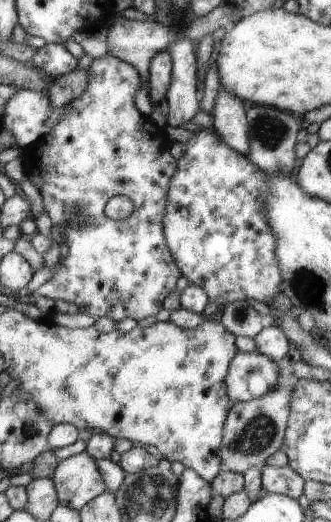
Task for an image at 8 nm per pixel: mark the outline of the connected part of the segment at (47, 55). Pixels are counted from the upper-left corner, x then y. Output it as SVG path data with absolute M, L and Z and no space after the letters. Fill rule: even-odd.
M48 42L48 45L36 50L30 62L46 75L55 78L76 70L78 60L61 43Z

